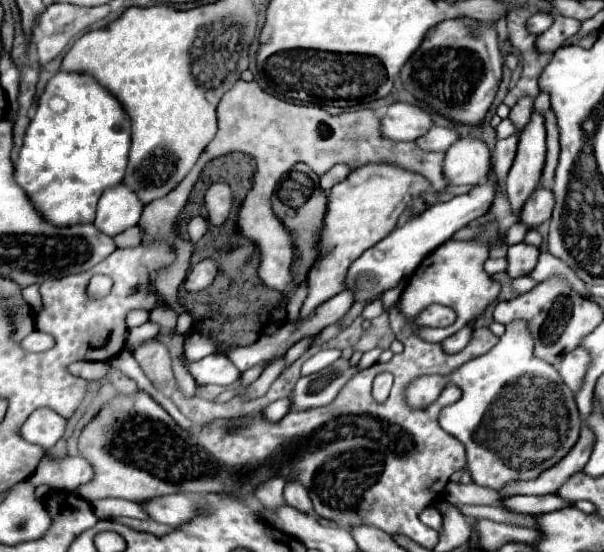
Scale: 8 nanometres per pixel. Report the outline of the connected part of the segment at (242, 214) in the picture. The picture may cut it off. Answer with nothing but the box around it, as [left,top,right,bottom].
[113,81,445,321]

